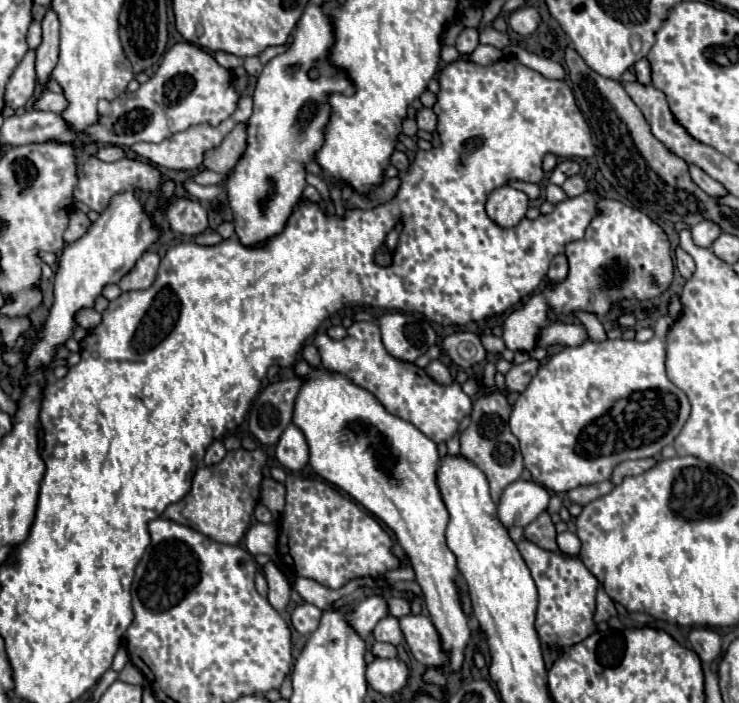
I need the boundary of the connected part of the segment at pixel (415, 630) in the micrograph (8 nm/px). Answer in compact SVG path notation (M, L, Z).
M407 614L401 618L401 632L405 636L407 646L411 648L411 654L423 664L423 666L445 666L447 656L441 650L439 634L429 620L429 616L423 614Z

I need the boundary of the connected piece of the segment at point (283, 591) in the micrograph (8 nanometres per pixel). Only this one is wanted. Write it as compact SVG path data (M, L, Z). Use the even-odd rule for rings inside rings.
M267 564L263 570L265 570L265 578L269 582L267 600L277 612L283 612L285 606L289 604L289 584L287 584L283 572L275 564Z

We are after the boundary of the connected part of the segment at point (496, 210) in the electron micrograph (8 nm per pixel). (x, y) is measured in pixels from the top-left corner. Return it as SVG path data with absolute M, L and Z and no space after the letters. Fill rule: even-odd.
M511 186L495 188L487 198L489 218L503 228L511 228L511 226L519 224L519 220L525 218L527 208L529 208L527 194L511 188Z

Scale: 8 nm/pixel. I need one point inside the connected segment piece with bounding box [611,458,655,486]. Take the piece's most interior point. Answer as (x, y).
(630, 467)

